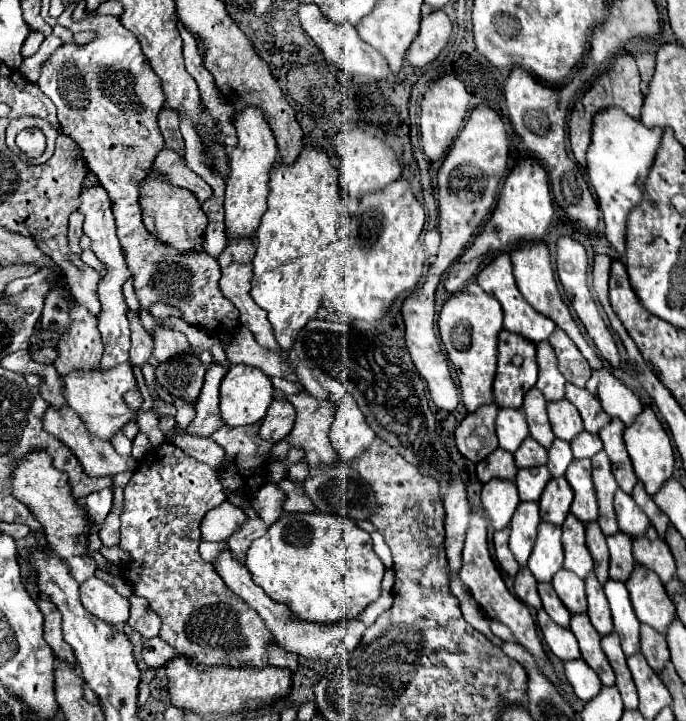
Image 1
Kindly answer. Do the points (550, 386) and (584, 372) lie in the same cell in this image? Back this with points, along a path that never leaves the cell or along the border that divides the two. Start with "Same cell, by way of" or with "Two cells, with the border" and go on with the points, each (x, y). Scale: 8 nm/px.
Two cells, with the border (548, 341), (557, 355), (558, 367), (566, 382)

